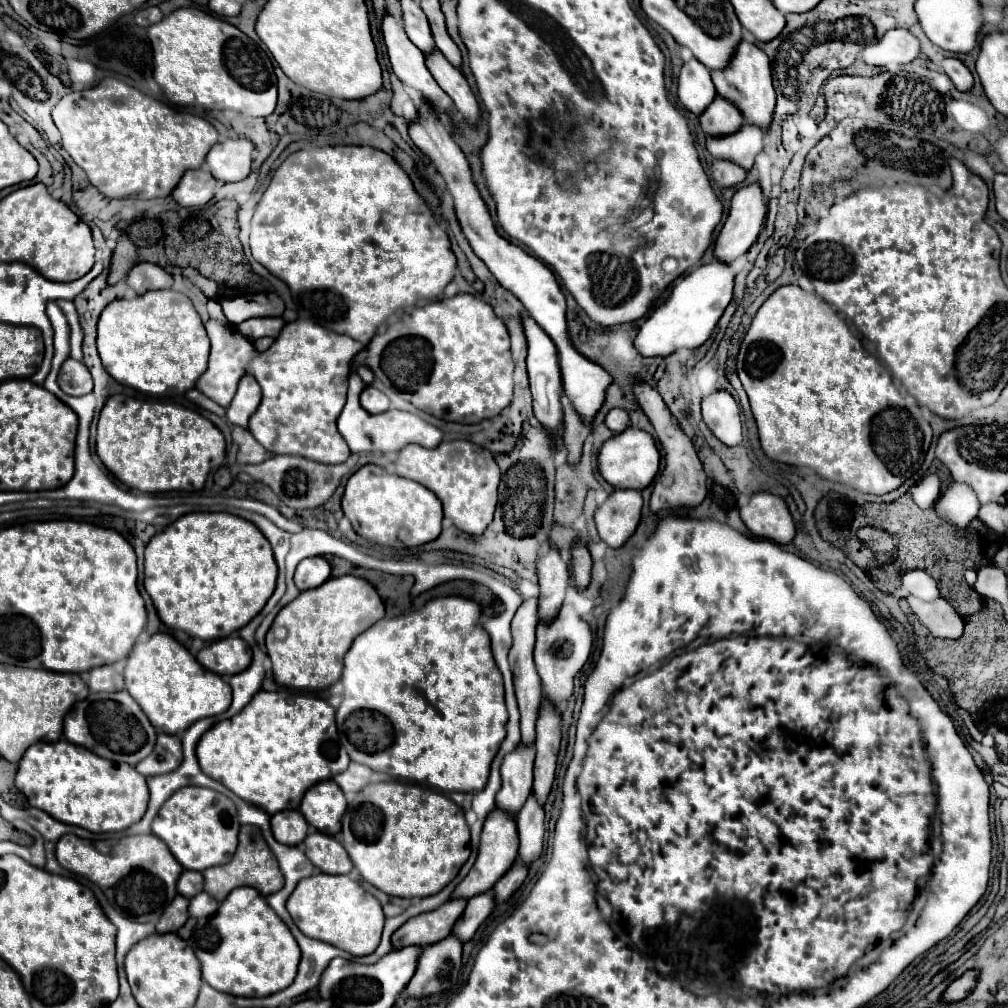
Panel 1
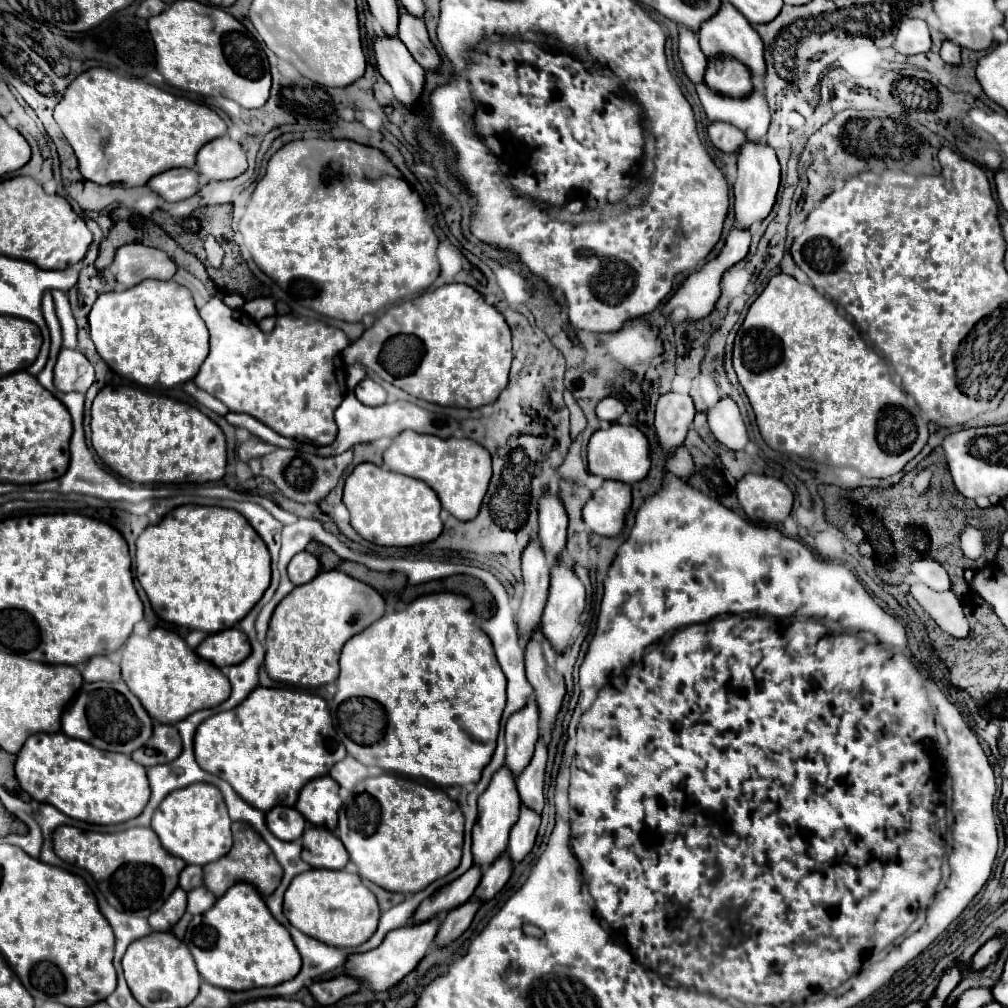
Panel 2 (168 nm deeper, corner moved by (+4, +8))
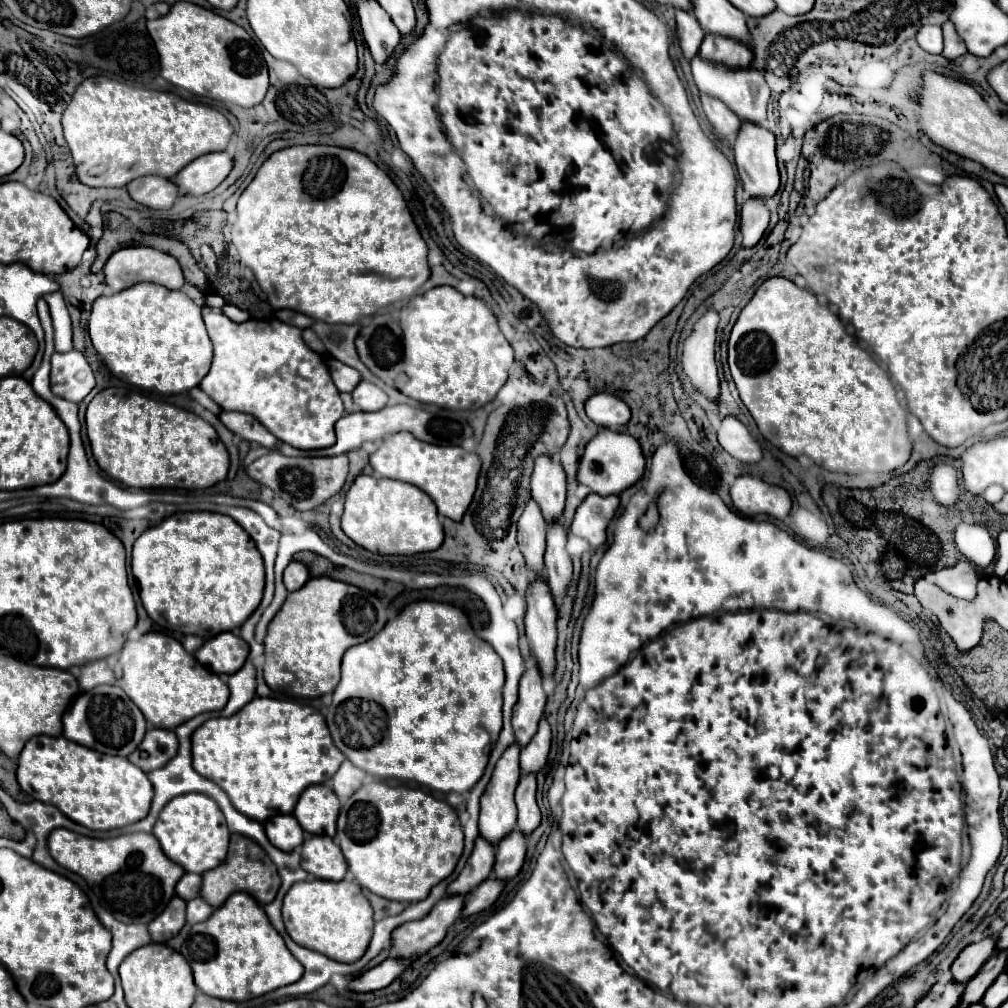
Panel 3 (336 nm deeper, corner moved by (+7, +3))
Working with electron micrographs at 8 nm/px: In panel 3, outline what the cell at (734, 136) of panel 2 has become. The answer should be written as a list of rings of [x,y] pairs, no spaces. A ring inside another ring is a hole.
[[[701,95],[701,103],[703,103],[705,115],[711,121],[715,133],[731,139],[737,133],[737,129],[741,127],[739,117],[723,101],[719,101],[711,95]]]

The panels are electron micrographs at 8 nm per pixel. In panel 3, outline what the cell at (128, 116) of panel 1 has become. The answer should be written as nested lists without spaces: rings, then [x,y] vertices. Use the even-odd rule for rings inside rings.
[[[105,75],[85,79],[71,103],[63,113],[63,133],[67,145],[71,149],[71,157],[77,169],[77,177],[89,187],[125,187],[129,181],[141,175],[159,175],[159,177],[175,177],[189,161],[213,153],[225,151],[233,127],[227,117],[203,103],[191,103],[181,99],[175,93],[153,91],[143,87],[131,87],[127,83],[109,79]]]

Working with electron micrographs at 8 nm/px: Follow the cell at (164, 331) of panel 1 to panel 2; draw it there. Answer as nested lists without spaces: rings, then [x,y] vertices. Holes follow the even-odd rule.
[[[144,280],[128,290],[102,294],[90,310],[90,332],[100,358],[118,376],[150,390],[168,390],[192,380],[208,356],[206,324],[194,306],[190,290],[176,282]]]

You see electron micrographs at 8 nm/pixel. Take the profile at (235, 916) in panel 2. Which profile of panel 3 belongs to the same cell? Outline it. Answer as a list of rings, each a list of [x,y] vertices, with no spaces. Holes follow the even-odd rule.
[[[233,893],[233,897],[229,897],[225,905],[215,909],[213,915],[201,925],[201,931],[193,931],[191,927],[191,935],[183,943],[181,955],[189,961],[199,991],[203,991],[209,997],[217,997],[225,1001],[247,1001],[253,997],[261,997],[279,987],[299,981],[303,973],[301,963],[295,961],[289,949],[285,949],[281,935],[269,925],[263,907],[257,901],[253,901],[253,897],[249,897],[247,893]]]

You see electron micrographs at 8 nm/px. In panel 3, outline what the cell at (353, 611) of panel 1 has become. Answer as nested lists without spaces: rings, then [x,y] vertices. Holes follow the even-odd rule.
[[[329,577],[309,579],[301,589],[287,595],[285,605],[279,609],[277,617],[273,617],[273,621],[269,623],[265,637],[265,665],[263,665],[265,683],[273,691],[285,693],[295,699],[315,699],[325,693],[333,693],[333,689],[339,683],[341,657],[345,649],[369,641],[383,629],[385,623],[387,623],[387,611],[377,595]]]

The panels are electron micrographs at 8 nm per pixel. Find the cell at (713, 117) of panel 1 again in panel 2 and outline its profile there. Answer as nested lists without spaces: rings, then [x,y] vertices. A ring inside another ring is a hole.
[[[708,60],[708,72],[704,84],[714,92],[728,98],[746,98],[752,94],[752,78],[748,78],[748,68],[736,60]]]

